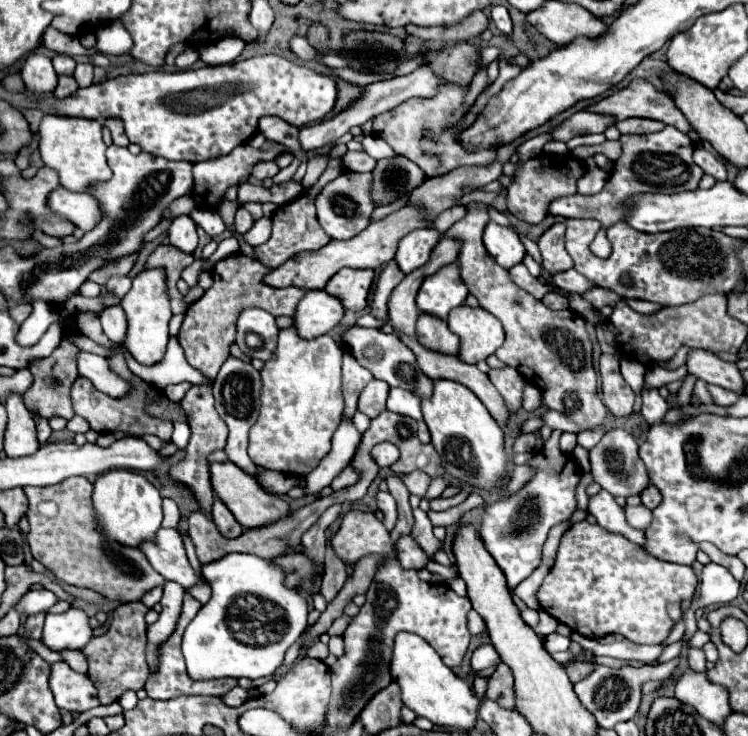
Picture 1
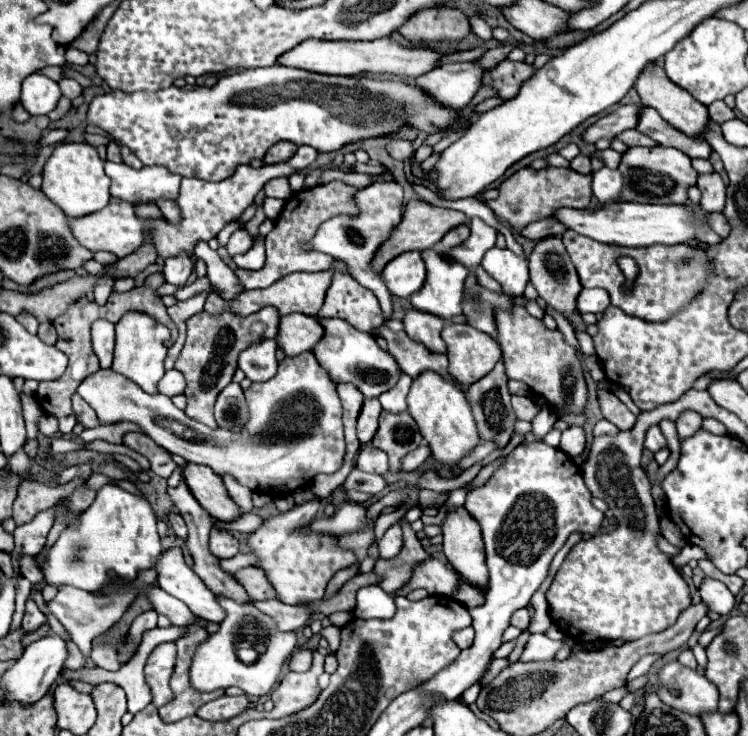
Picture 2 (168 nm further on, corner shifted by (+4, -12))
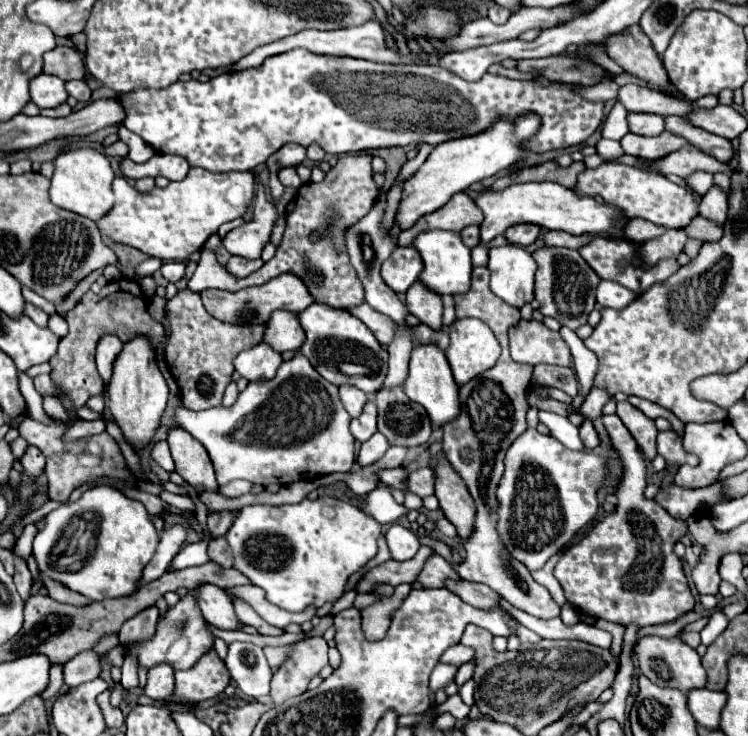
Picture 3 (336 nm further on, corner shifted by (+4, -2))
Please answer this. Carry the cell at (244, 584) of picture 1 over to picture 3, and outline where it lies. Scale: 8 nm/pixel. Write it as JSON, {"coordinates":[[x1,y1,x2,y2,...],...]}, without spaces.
{"coordinates":[[232,642,228,646,226,668,246,696,260,698,270,692,272,670,266,662,262,648,250,642]]}

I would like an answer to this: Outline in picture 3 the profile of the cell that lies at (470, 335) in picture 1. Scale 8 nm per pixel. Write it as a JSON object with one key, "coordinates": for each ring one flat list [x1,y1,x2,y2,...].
{"coordinates":[[476,318,456,320,450,330,446,358,458,386,464,386,484,370,492,368,500,356,500,344,494,332]]}

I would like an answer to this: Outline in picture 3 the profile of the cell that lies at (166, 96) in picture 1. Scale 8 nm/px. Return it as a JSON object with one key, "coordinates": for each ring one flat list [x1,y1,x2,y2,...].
{"coordinates":[[296,48,292,52,286,54,278,54,268,58,262,66,252,68,252,70,242,70,242,72,224,72,218,78,212,78,208,82,198,82,198,80,190,80,190,82,174,82,168,88,162,90,136,90,130,94,120,94,120,98,124,100,126,106,126,118,124,124,130,132,138,134,146,144,150,144,156,152,160,154,178,154,184,156,190,166,200,166,206,168,210,172,230,172,230,170,254,170,258,164,264,164,268,160,270,154,278,152,284,144,296,142,302,146,310,146,310,144,318,144,320,148,324,148,328,154,348,154,348,152,364,152,364,150,376,150,376,148,394,148,394,146,408,146,408,144,440,144,440,142,448,142,454,138,464,138,464,136,472,136,472,134,480,134,484,130,488,130,488,126,492,126,494,122,498,122,500,118,514,122,516,118,524,116,524,114,538,114,540,116,540,128,538,132,528,138,522,148,534,154,542,154,542,152,550,152,550,150,562,150,562,148,570,148,570,146,580,146,582,142,586,142,596,128,602,124,604,120,604,102,602,100,586,100,584,96,580,96,578,92,572,90,572,84,562,84,556,86,556,82,542,86,534,80,510,80,506,76,492,76,492,74,484,74,478,82,466,82,460,76,452,74,450,70,444,70,436,64,380,64,380,62,370,62,370,60,356,60,356,58,340,58,340,56,320,56,320,54,312,54,304,48]]}

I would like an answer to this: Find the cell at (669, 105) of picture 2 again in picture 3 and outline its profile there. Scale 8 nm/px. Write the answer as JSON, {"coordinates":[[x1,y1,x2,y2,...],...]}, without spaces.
{"coordinates":[[630,26,612,38,604,38,604,52,618,62,626,72,660,88,668,86,668,74,660,56,654,52,650,38,640,26]]}

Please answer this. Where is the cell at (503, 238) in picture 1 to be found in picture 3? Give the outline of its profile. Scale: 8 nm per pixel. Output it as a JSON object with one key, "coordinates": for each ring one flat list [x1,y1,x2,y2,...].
{"coordinates":[[506,244,492,248,488,268,492,272,490,288,498,298,514,308,522,308,534,300,536,262,522,246]]}

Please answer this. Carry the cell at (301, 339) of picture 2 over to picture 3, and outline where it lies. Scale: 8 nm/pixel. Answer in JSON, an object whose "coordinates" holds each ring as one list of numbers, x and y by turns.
{"coordinates":[[288,310,272,312,270,320,266,322,264,342,268,342,268,346,272,346,276,352,298,350,304,342,304,330,296,314]]}

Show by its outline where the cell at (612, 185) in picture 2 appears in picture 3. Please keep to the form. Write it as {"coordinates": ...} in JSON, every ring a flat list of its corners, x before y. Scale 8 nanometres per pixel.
{"coordinates":[[604,162,598,168,586,168,578,174,578,182,572,188,578,196,592,196,600,198,606,204,612,204,614,208,622,210,626,218,644,218,654,222,656,226,664,228,686,228,692,218,698,216,700,200,692,194,692,190,678,186,670,182,666,176,644,172,638,168,630,168,624,164,612,164]]}

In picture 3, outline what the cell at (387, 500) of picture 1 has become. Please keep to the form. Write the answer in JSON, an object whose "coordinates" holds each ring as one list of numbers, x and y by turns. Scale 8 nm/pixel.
{"coordinates":[[400,524,390,526,390,530,386,532,386,540,388,540,394,560,410,560,416,556,418,548,420,548,418,538,408,528,404,528]]}

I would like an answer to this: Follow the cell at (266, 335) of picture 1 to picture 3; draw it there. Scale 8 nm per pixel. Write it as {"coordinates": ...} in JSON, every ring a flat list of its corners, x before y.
{"coordinates":[[260,342,258,346,240,352,234,358,234,368,236,372,246,378,248,382,258,382,258,380,272,380,276,376,278,366,282,364,282,356,274,352,268,344]]}

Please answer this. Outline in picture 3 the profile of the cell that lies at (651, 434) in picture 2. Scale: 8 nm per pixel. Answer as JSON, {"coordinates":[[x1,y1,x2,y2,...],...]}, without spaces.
{"coordinates":[[658,432,658,454,666,460,668,466,684,466,684,464,690,464,690,466,698,466,698,458,688,454,682,446,682,440,672,432]]}

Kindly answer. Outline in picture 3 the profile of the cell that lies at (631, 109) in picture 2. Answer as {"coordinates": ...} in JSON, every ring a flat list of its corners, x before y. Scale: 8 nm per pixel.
{"coordinates":[[626,84,618,92,618,100,628,112,650,112,660,116,686,116,692,112,692,104,686,98,664,94,660,90,650,90,638,84]]}

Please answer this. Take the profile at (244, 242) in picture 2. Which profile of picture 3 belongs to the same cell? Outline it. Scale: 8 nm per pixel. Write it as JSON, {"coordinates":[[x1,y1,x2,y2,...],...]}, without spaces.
{"coordinates":[[260,187,255,195,254,216,250,222,244,222,240,228,234,228,226,234,222,240,224,248,232,256,242,258,260,258,262,248,270,242,272,226,274,226,278,214,274,204,267,199,263,187]]}

